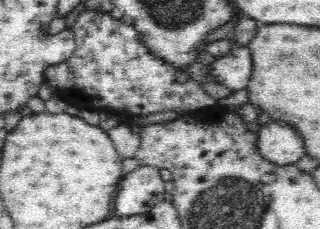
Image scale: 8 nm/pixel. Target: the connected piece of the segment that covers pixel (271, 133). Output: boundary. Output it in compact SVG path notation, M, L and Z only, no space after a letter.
M268 122L256 133L256 149L260 156L278 167L296 164L304 156L302 138L294 128L282 122Z

